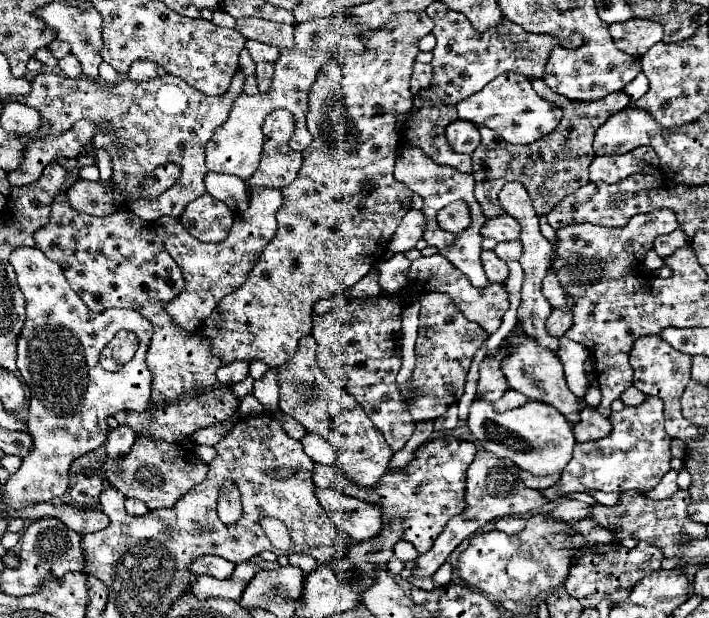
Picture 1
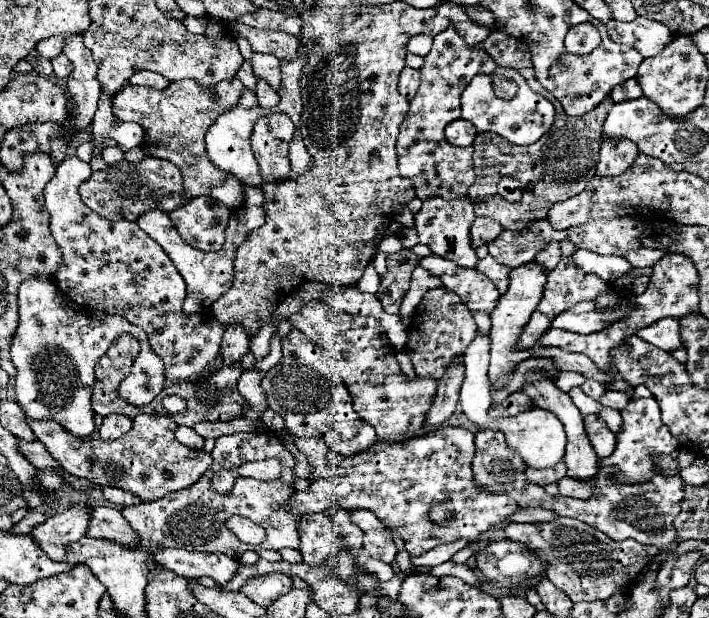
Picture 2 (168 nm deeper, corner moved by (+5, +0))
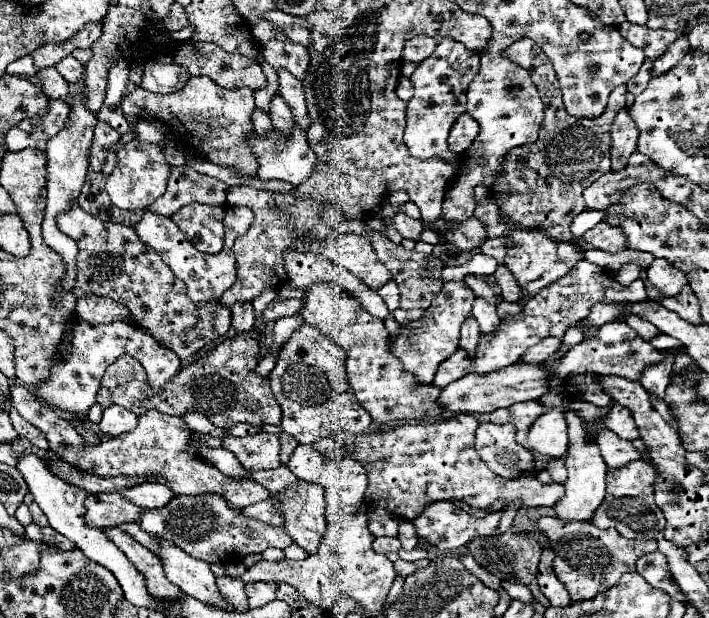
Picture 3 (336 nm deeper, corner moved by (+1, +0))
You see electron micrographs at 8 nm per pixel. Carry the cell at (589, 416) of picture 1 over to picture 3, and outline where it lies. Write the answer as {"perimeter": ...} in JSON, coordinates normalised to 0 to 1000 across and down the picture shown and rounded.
{"perimeter":[[[860,696],[843,699],[843,712],[841,715],[846,722],[849,741],[858,751],[858,757],[874,757],[874,754],[903,741],[900,728],[886,712],[877,712],[877,709],[866,706],[866,699],[860,699]]]}

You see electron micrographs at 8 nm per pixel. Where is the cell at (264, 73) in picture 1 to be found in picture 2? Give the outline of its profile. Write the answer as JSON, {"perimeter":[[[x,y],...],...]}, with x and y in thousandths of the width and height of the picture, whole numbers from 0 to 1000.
{"perimeter":[[[364,129],[361,159],[364,159],[364,168],[367,168],[370,175],[384,175],[384,172],[389,172],[389,168],[395,165],[392,149],[386,149],[386,146],[384,146],[375,133],[370,133],[370,129]]]}

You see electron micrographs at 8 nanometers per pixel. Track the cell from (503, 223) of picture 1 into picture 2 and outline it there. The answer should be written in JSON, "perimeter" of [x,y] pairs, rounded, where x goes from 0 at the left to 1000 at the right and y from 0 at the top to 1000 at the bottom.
{"perimeter":[[[671,353],[666,369],[663,369],[663,392],[666,401],[674,401],[680,395],[694,392],[697,385],[702,385],[702,379],[708,375],[708,366],[697,362],[697,356],[685,356],[685,353]]]}

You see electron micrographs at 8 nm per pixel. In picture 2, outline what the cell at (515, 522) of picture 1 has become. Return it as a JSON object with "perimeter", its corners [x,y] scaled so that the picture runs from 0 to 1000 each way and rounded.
{"perimeter":[[[781,838],[779,845],[756,848],[722,845],[711,854],[711,861],[719,874],[736,877],[745,890],[759,896],[764,913],[770,913],[770,932],[807,974],[855,971],[872,951],[889,951],[928,896],[928,887],[922,883],[911,883],[897,874],[869,877],[852,861],[810,838]]]}

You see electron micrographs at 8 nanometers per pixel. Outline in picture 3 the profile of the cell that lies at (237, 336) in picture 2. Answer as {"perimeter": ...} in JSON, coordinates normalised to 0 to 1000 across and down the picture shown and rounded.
{"perimeter":[[[330,492],[324,505],[327,505],[327,531],[333,540],[347,540],[358,531],[355,492]]]}

